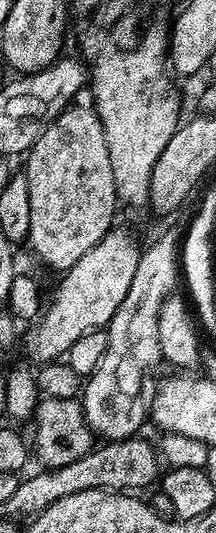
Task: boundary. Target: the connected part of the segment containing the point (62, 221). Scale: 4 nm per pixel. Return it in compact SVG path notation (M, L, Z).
M70 105L50 122L24 159L23 173L31 188L31 228L27 246L37 253L43 265L50 266L56 272L70 270L81 257L87 256L87 252L91 252L91 248L95 248L95 244L99 244L99 240L103 240L103 236L114 229L113 213L119 210L115 176L111 172L111 156L107 156L103 124L92 105L77 105Z

